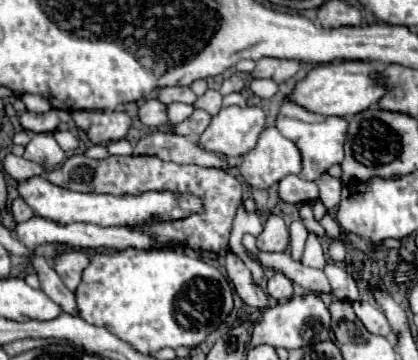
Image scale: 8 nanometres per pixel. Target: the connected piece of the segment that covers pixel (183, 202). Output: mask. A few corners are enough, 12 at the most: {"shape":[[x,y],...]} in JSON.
{"shape":[[18,182],[36,216],[62,226],[134,226],[200,212],[196,196],[72,192]]}

